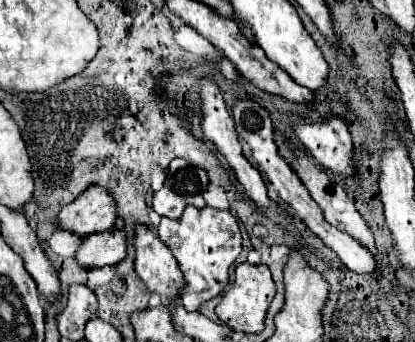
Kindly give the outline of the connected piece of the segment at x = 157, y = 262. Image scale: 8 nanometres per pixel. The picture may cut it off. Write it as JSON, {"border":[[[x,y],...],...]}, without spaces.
{"border":[[[136,226],[136,272],[150,292],[162,298],[162,306],[174,306],[178,290],[182,290],[182,272],[170,250],[146,226]]]}

